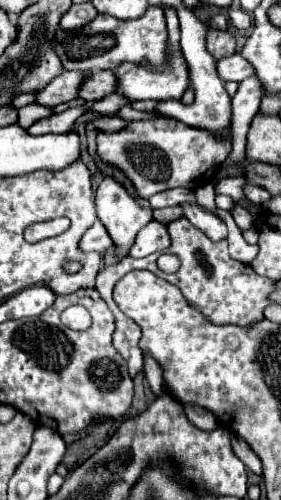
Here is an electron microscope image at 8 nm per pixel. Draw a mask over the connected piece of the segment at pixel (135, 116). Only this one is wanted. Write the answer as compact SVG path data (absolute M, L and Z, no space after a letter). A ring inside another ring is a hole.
M130 104L123 106L120 109L120 111L118 112L118 116L127 121L145 120L145 119L149 120L149 119L155 118L157 116L163 116L163 117L169 118L168 116L159 114L158 112L157 113L156 112L142 112L142 111L135 110L131 107Z

